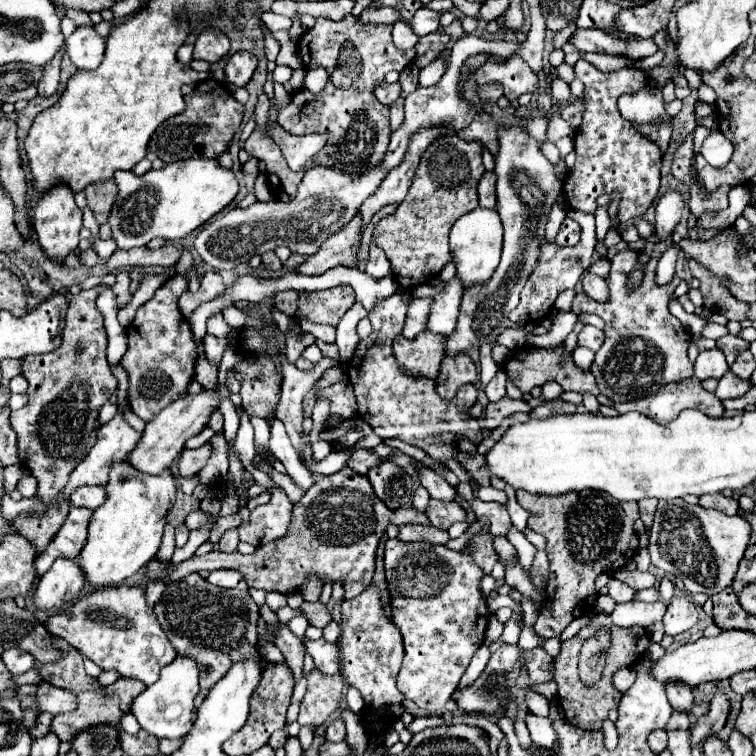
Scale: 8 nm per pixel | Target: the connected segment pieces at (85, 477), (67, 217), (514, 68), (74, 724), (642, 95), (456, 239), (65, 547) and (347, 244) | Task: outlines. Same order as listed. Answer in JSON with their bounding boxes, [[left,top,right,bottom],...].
[[62,416,142,498],[32,184,82,262],[474,56,536,102],[52,678,146,742],[618,86,672,122],[450,206,502,288],[34,508,92,568],[300,216,362,274]]

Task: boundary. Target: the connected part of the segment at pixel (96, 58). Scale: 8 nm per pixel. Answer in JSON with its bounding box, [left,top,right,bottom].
[66,26,106,70]

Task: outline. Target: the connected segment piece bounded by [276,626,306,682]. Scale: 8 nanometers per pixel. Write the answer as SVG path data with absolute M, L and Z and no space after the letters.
M284 626L284 628L280 628L280 636L276 636L276 646L284 654L284 660L292 668L294 680L298 682L302 676L302 662L304 662L304 654L306 654L302 638L292 634L290 628Z

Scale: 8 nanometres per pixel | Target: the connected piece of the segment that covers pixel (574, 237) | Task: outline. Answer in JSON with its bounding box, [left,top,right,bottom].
[556,218,580,246]

